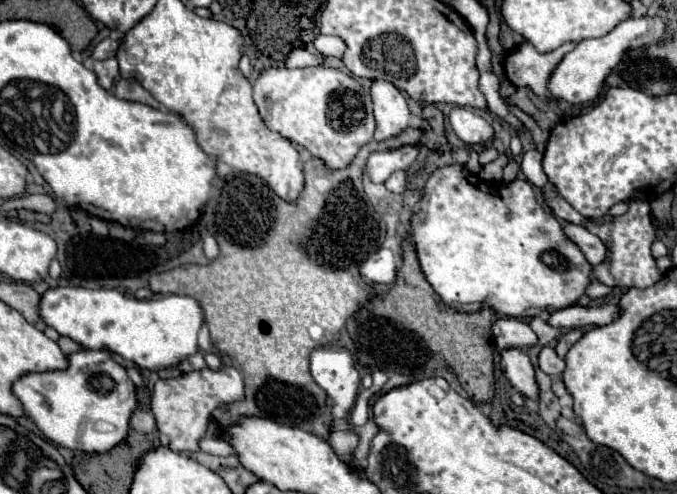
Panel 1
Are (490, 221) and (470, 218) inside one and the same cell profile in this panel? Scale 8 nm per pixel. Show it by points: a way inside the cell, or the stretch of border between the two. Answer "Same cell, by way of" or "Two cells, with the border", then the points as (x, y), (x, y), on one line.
Same cell, by way of (481, 224)

